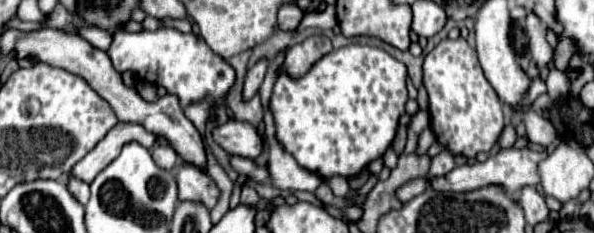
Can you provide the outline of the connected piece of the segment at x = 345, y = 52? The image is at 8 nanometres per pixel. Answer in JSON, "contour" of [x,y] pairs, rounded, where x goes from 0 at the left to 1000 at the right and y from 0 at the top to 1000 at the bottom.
{"contour":[[[589,189],[559,215],[505,335],[492,335],[475,309],[461,361],[451,438],[465,532],[465,601],[478,635],[478,652],[495,670],[505,721],[535,747],[542,773],[552,773],[559,755],[596,764],[613,721],[620,721],[626,687],[643,678],[646,652],[660,627],[670,515],[680,489],[680,455],[687,429],[684,335],[687,300],[677,266],[660,249],[643,206],[609,189]]]}

